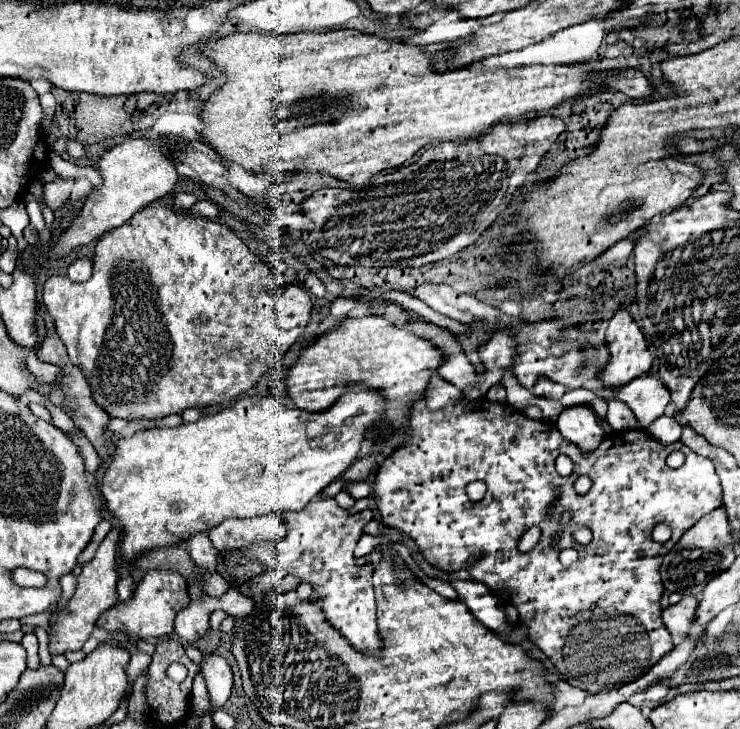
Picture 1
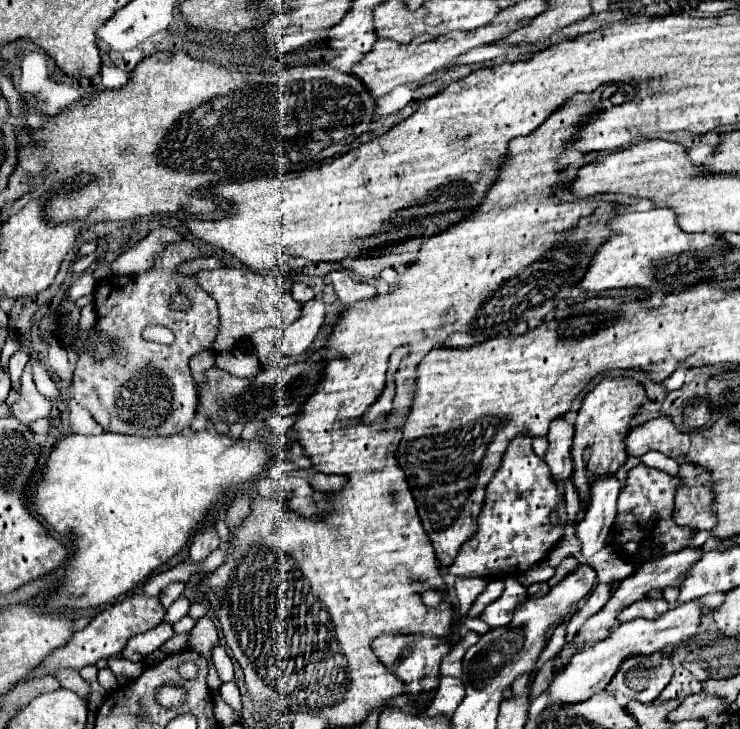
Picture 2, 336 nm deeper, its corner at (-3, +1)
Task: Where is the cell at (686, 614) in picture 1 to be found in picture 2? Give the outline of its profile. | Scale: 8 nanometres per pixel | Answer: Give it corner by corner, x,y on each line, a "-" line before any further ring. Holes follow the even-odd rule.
640,599
632,605
628,605
620,615
618,615
618,623
626,623
632,621
636,617
642,619
656,619
658,615
668,611
668,603
664,599

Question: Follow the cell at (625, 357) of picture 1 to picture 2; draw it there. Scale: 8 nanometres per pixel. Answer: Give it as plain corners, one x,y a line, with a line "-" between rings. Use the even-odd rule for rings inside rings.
604,377
594,391
584,397
582,409
578,411
576,419
576,433
572,445
572,483
588,507
588,483
592,483
592,475
614,475
628,459
624,449
624,439
630,427
632,417
640,409
642,401
646,399
646,391
640,383
624,377

